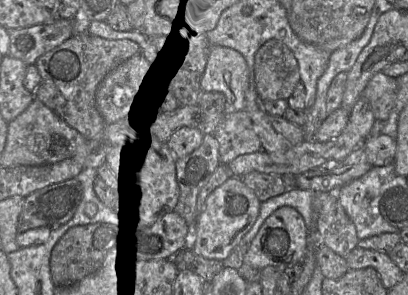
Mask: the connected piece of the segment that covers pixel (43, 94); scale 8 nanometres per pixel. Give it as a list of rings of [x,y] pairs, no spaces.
[[[74,34],[69,39],[40,56],[35,66],[40,75],[40,83],[34,96],[56,113],[67,125],[78,131],[85,139],[99,137],[105,123],[96,109],[95,93],[103,78],[117,65],[138,54],[140,47],[132,40],[109,40],[86,34]]]

